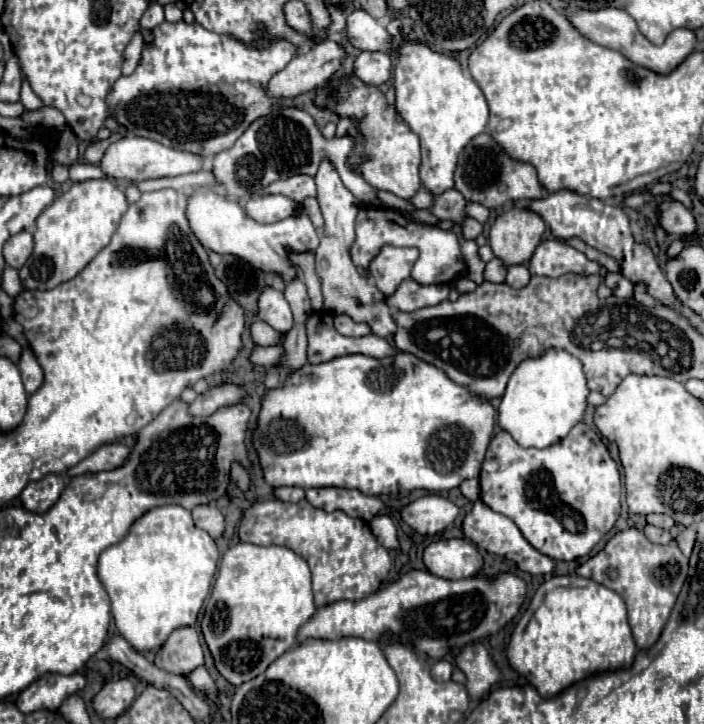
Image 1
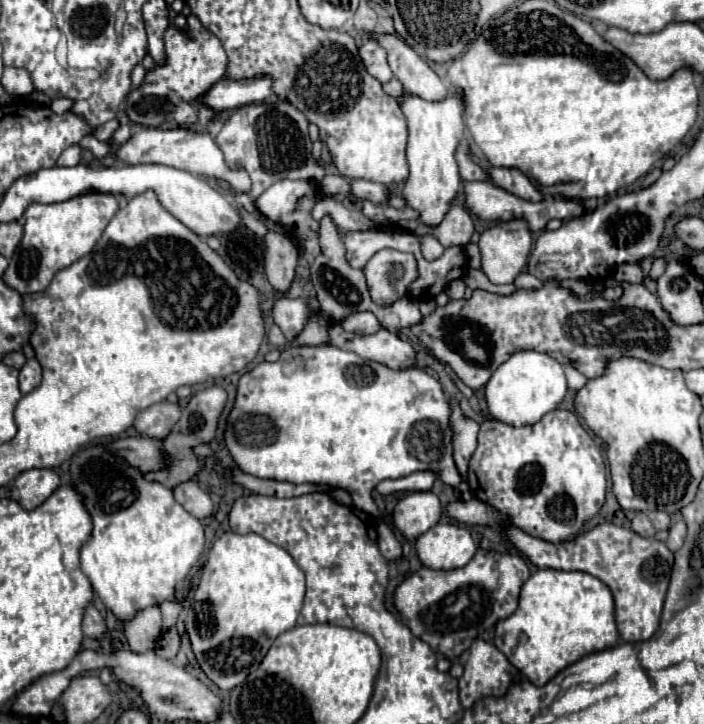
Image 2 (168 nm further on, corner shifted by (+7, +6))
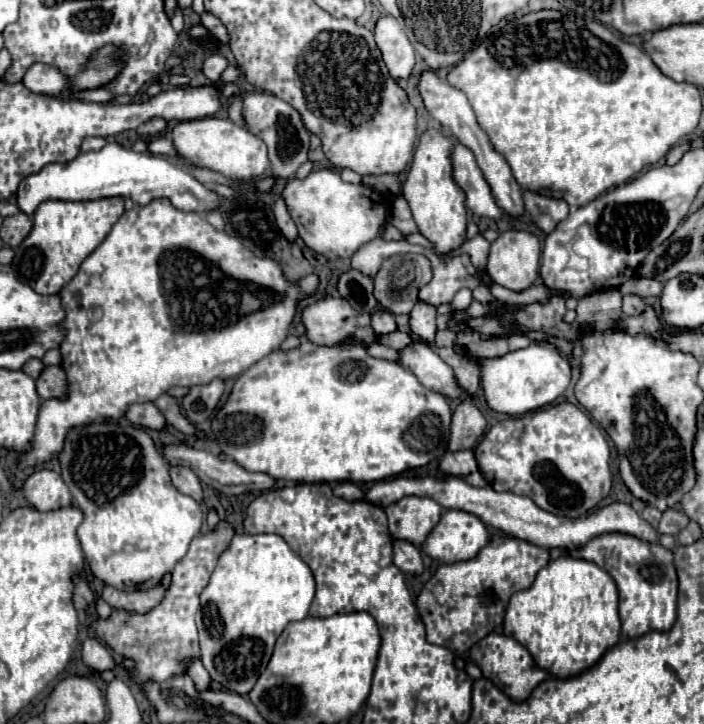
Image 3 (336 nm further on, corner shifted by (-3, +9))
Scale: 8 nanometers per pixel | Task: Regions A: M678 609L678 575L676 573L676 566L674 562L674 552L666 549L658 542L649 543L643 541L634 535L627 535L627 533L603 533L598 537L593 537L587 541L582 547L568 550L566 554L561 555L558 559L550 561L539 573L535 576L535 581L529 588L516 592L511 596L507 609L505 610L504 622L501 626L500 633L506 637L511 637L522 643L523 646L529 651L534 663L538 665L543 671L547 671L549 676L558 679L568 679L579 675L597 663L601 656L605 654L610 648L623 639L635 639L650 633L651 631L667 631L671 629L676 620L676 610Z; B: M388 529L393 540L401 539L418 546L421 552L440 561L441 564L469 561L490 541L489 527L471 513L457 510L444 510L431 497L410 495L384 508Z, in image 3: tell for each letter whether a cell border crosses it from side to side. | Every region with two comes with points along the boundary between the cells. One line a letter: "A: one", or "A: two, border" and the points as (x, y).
A: two, border (566, 553), (574, 558), (594, 562), (614, 580), (618, 593), (617, 611), (622, 636)
B: two, border (444, 510), (431, 529), (419, 547)

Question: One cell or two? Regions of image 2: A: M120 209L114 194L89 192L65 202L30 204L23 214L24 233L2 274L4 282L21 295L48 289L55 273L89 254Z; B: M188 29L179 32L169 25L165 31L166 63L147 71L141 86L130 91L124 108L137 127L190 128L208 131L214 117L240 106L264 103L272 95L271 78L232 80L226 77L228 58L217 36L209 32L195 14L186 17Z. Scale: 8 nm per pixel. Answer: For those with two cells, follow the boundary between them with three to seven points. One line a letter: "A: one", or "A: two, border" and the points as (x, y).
A: one
B: two, border (225, 77), (215, 81), (196, 99), (217, 113)

